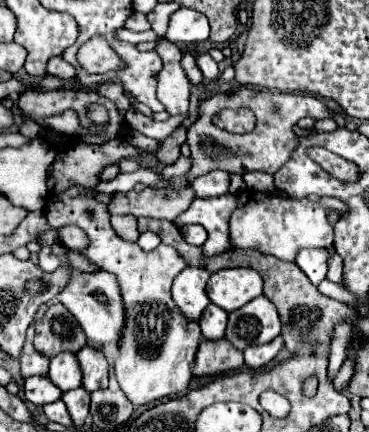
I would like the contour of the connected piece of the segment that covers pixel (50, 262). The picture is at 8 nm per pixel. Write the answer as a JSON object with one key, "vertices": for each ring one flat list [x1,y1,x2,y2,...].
{"vertices":[[42,247,42,249,38,251,38,257,40,257,40,267,42,267,44,271,54,271,54,269,58,269,58,267,62,265,62,261,52,253,50,247]]}

